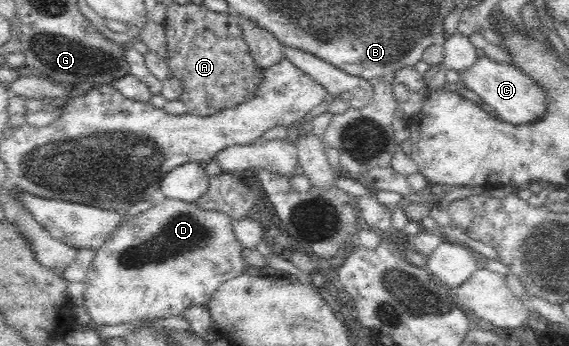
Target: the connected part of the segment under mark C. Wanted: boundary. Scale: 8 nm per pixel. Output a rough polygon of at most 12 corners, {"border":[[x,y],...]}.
{"border":[[478,57],[459,81],[514,126],[539,121],[547,94],[510,64]]}

